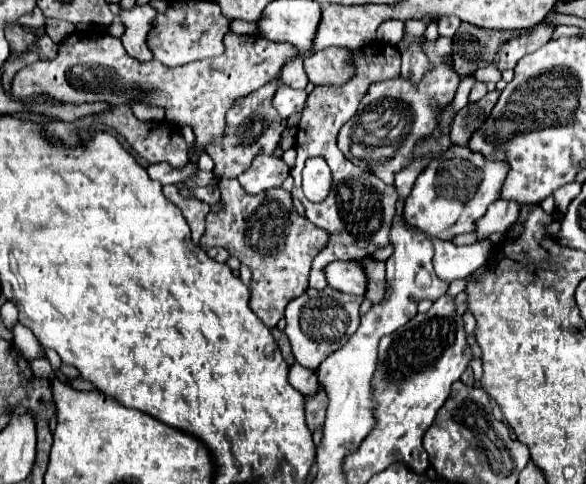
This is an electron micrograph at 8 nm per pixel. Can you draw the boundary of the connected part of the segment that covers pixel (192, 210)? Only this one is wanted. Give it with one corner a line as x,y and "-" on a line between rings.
175,185
164,186
164,195
166,195
168,201
172,201
182,211
182,215
186,217
186,221
192,229
192,241
198,243
198,239
204,233
205,218
210,213
211,207
196,198
182,197

